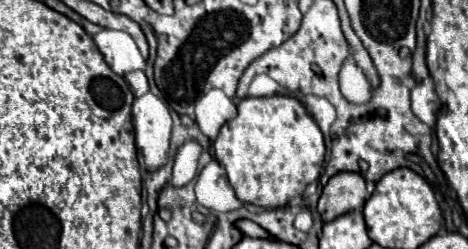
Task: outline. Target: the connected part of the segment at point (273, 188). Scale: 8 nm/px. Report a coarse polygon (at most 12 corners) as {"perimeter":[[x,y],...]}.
{"perimeter":[[292,95],[246,97],[216,161],[242,203],[284,207],[326,145]]}

